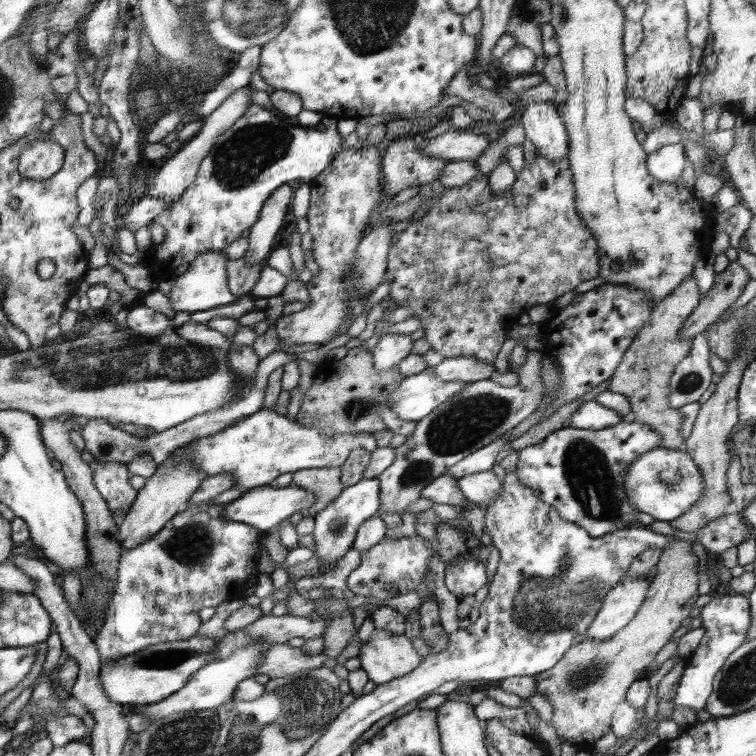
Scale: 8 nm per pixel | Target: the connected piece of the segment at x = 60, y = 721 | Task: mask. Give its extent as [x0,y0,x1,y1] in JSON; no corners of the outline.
[43,715,90,746]

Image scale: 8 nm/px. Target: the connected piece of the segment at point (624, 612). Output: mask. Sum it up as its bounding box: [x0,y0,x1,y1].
[586,574,650,640]

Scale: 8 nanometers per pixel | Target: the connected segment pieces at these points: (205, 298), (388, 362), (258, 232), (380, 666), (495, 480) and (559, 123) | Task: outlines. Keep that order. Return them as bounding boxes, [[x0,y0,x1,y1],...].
[[168,251,240,314],[372,334,414,371],[244,185,292,263],[358,628,424,685],[458,471,503,508],[522,102,570,163]]

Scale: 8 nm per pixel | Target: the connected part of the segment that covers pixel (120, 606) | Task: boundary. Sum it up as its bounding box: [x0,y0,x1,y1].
[93,501,260,662]

